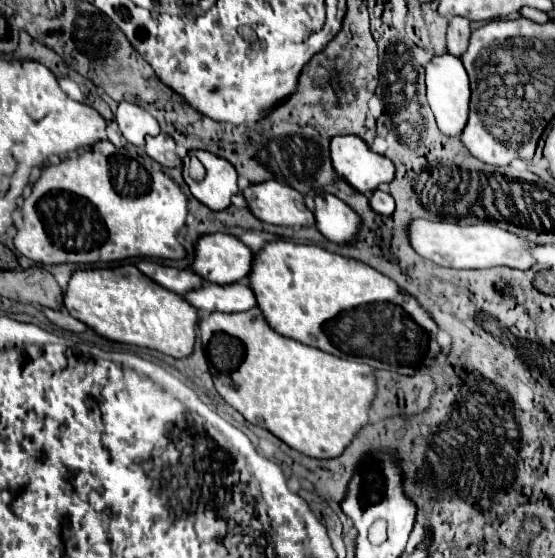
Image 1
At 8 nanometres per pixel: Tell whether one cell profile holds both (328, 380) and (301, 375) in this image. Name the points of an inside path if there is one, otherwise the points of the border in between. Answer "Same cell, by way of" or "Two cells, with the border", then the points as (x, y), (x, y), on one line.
Same cell, by way of (311, 375)

